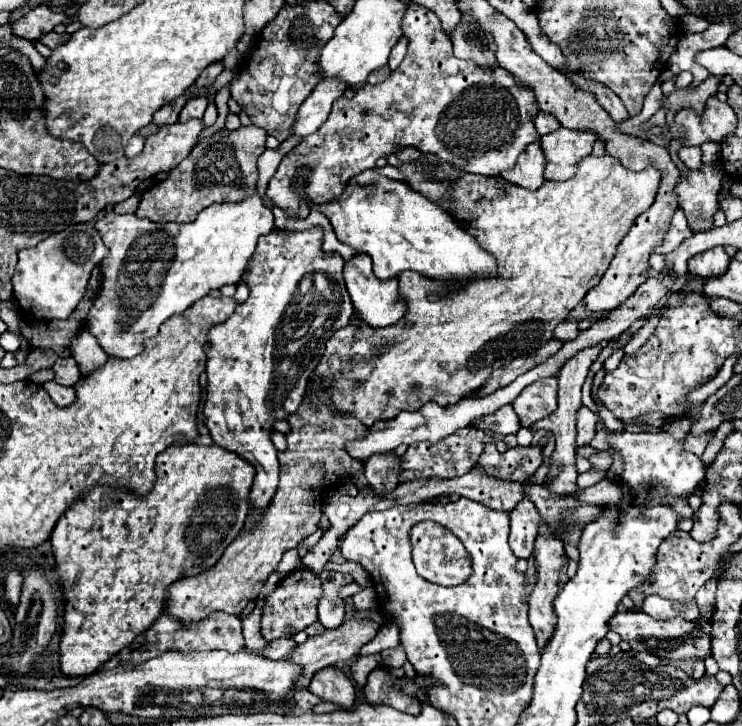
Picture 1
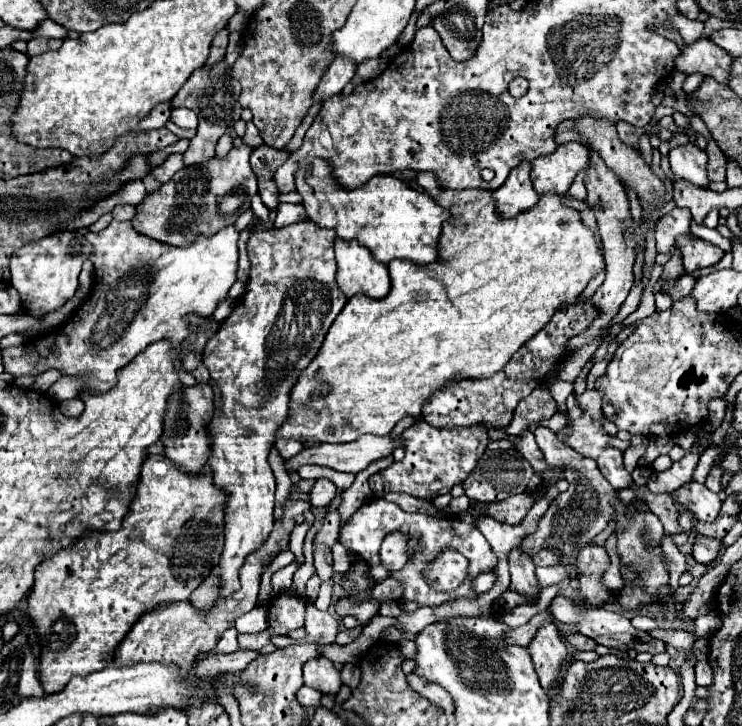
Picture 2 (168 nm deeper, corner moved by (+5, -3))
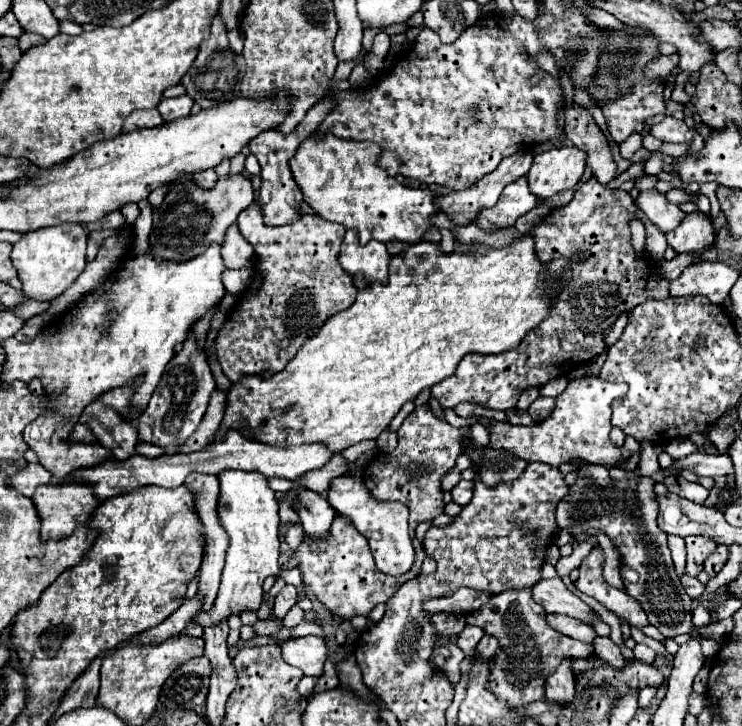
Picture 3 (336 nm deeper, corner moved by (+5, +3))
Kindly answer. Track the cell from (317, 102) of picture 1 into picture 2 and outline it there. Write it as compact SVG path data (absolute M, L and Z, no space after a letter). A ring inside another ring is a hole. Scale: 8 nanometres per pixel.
M336 57L330 63L328 71L324 73L324 77L322 77L322 81L314 93L314 101L324 101L332 95L338 95L342 91L342 87L346 83L350 83L350 79L354 77L356 67L358 65L354 61L350 61L348 57Z

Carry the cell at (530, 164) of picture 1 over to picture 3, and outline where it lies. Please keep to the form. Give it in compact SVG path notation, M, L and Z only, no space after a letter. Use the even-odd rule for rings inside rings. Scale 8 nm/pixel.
M522 177L522 179L516 179L514 183L506 185L498 203L494 207L482 209L476 223L478 223L478 227L482 227L488 233L494 229L500 229L500 227L510 227L510 223L516 223L518 217L522 217L524 213L534 209L536 203L538 203L538 197L534 193L530 193L526 177Z

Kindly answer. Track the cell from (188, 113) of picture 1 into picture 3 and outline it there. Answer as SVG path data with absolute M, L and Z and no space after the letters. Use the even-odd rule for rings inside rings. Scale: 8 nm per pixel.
M182 95L176 99L162 99L158 105L158 111L164 117L164 121L176 121L176 119L188 117L192 105L194 105L192 99L188 95Z

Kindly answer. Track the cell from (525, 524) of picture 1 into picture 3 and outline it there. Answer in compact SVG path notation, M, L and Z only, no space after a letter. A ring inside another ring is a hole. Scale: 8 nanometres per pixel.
M524 587L522 591L504 591L502 595L492 597L480 611L466 615L466 621L470 625L484 627L486 633L498 637L500 647L492 657L488 687L514 707L528 705L544 697L544 681L558 667L562 657L588 659L594 655L592 645L570 639L546 625L546 611L532 599L532 587Z

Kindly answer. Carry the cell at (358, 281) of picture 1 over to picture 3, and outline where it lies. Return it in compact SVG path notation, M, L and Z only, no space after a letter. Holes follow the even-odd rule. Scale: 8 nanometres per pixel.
M348 229L344 235L344 241L340 245L338 261L342 269L350 275L362 275L366 281L380 281L388 283L388 261L390 255L386 251L384 243L370 241L368 245L358 243L358 231Z

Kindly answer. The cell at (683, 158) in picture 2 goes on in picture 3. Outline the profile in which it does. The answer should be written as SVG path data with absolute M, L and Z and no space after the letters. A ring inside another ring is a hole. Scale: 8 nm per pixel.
M666 115L660 123L650 127L650 135L654 135L656 139L660 139L664 143L686 143L686 145L690 145L692 139L696 137L696 131L690 129L684 121L678 121L678 119Z

